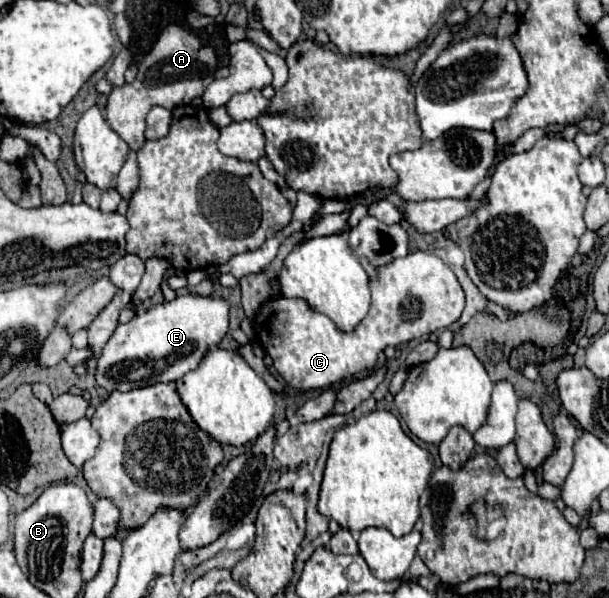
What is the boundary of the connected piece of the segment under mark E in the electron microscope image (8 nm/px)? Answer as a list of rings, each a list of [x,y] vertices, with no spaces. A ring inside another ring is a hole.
[[[185,295],[151,307],[143,315],[117,325],[97,359],[95,379],[107,393],[133,391],[155,383],[177,381],[193,371],[211,345],[219,345],[229,331],[229,305],[221,297]]]

